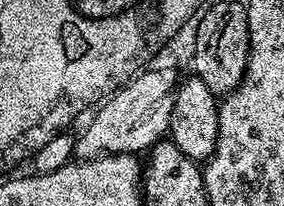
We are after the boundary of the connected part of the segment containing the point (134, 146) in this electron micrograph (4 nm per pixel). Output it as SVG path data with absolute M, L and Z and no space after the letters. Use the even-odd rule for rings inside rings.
M156 67L134 75L125 86L114 91L92 112L93 120L86 125L85 132L81 136L78 134L75 139L75 151L80 158L145 153L153 144L161 142L169 130L173 97L179 86L179 78L169 67Z

